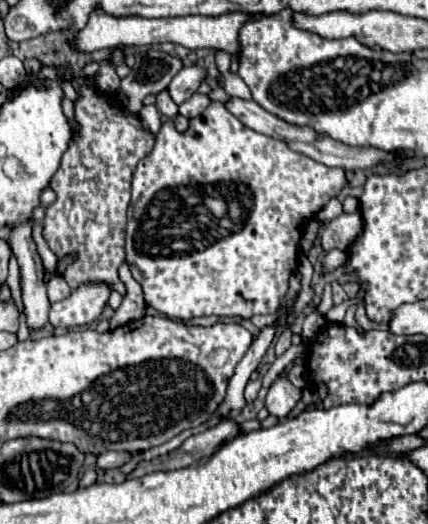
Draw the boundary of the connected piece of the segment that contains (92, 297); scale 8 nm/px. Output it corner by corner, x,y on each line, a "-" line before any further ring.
82,284
76,290
72,290
72,296
68,296
66,300
52,304
50,316
48,316
50,324
54,328
68,328
68,330
76,328
76,326
86,326
100,318
102,308
106,306
108,298
110,298
110,288
106,284

